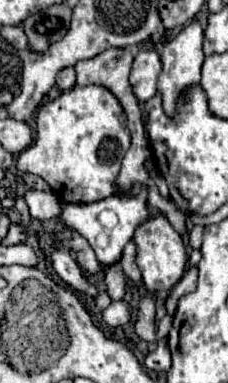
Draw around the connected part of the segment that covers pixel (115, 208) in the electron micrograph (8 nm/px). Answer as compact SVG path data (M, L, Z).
M142 186L139 195L134 195L130 199L122 199L122 197L110 197L110 199L102 199L98 203L90 203L90 205L70 205L70 203L62 203L60 207L60 215L58 219L70 229L76 231L78 235L82 235L90 247L96 253L98 263L110 267L114 263L120 261L122 251L126 247L126 243L132 239L134 231L146 223L150 219L150 209L148 209L147 201L148 189Z

